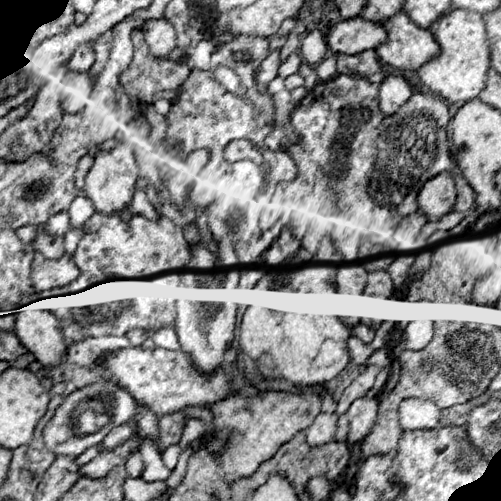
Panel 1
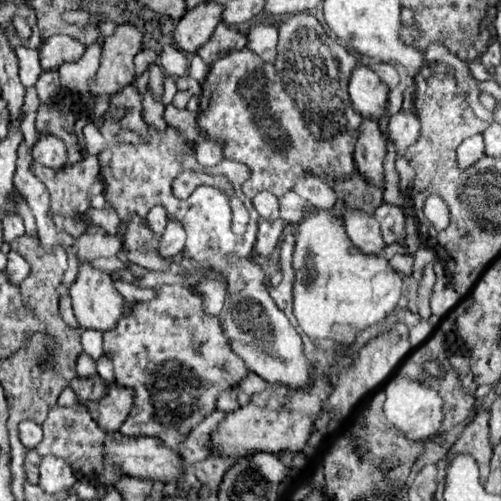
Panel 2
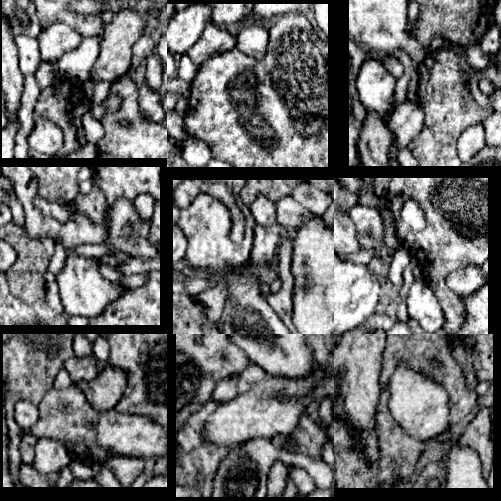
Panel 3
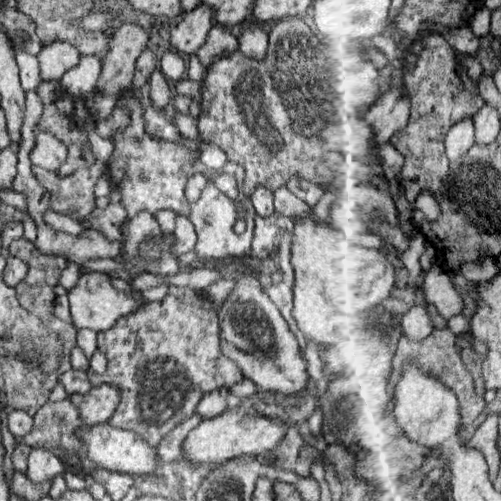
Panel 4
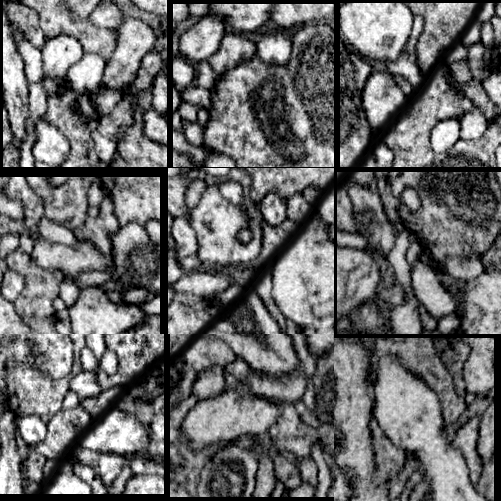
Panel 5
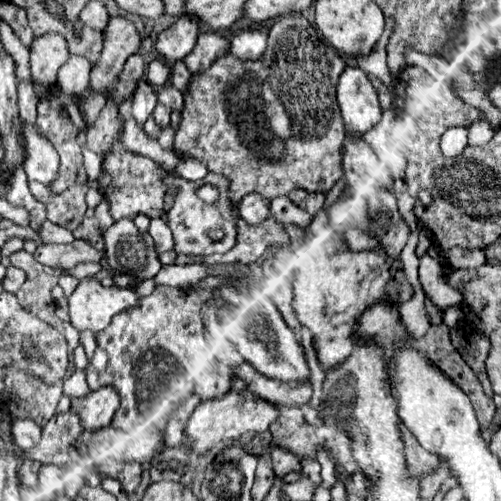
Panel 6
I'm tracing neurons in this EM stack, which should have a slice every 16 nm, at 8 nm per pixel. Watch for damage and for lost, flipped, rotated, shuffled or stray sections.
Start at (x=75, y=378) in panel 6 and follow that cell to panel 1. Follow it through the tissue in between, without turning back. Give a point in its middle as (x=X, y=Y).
(x=53, y=249)

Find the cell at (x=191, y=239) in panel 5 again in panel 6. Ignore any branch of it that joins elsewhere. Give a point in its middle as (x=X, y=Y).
(x=163, y=240)

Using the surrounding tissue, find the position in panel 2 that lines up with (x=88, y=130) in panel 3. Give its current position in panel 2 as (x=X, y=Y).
(x=90, y=142)

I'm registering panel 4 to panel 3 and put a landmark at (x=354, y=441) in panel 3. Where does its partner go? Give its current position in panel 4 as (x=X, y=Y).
(x=363, y=464)

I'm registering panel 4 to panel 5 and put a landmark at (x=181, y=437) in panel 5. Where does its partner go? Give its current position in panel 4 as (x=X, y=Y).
(x=179, y=457)

